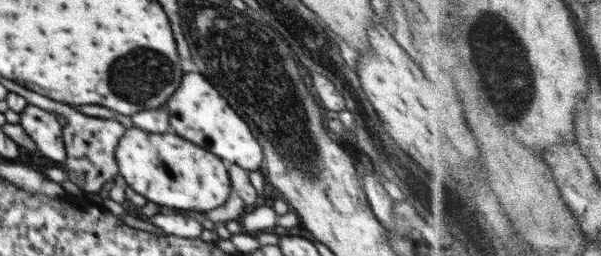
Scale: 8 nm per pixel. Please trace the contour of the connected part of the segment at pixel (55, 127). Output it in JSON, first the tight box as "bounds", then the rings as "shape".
{"bounds":[19,105,66,162],"shape":[[[30,105],[20,114],[19,125],[32,138],[42,156],[54,162],[66,160],[63,126],[56,114]]]}

